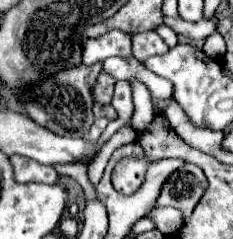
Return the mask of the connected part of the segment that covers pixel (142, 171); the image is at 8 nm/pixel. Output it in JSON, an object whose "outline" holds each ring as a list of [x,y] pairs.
{"outline":[[[122,159],[112,173],[114,189],[124,195],[130,195],[140,187],[140,183],[144,182],[144,175],[146,175],[146,161]]]}

